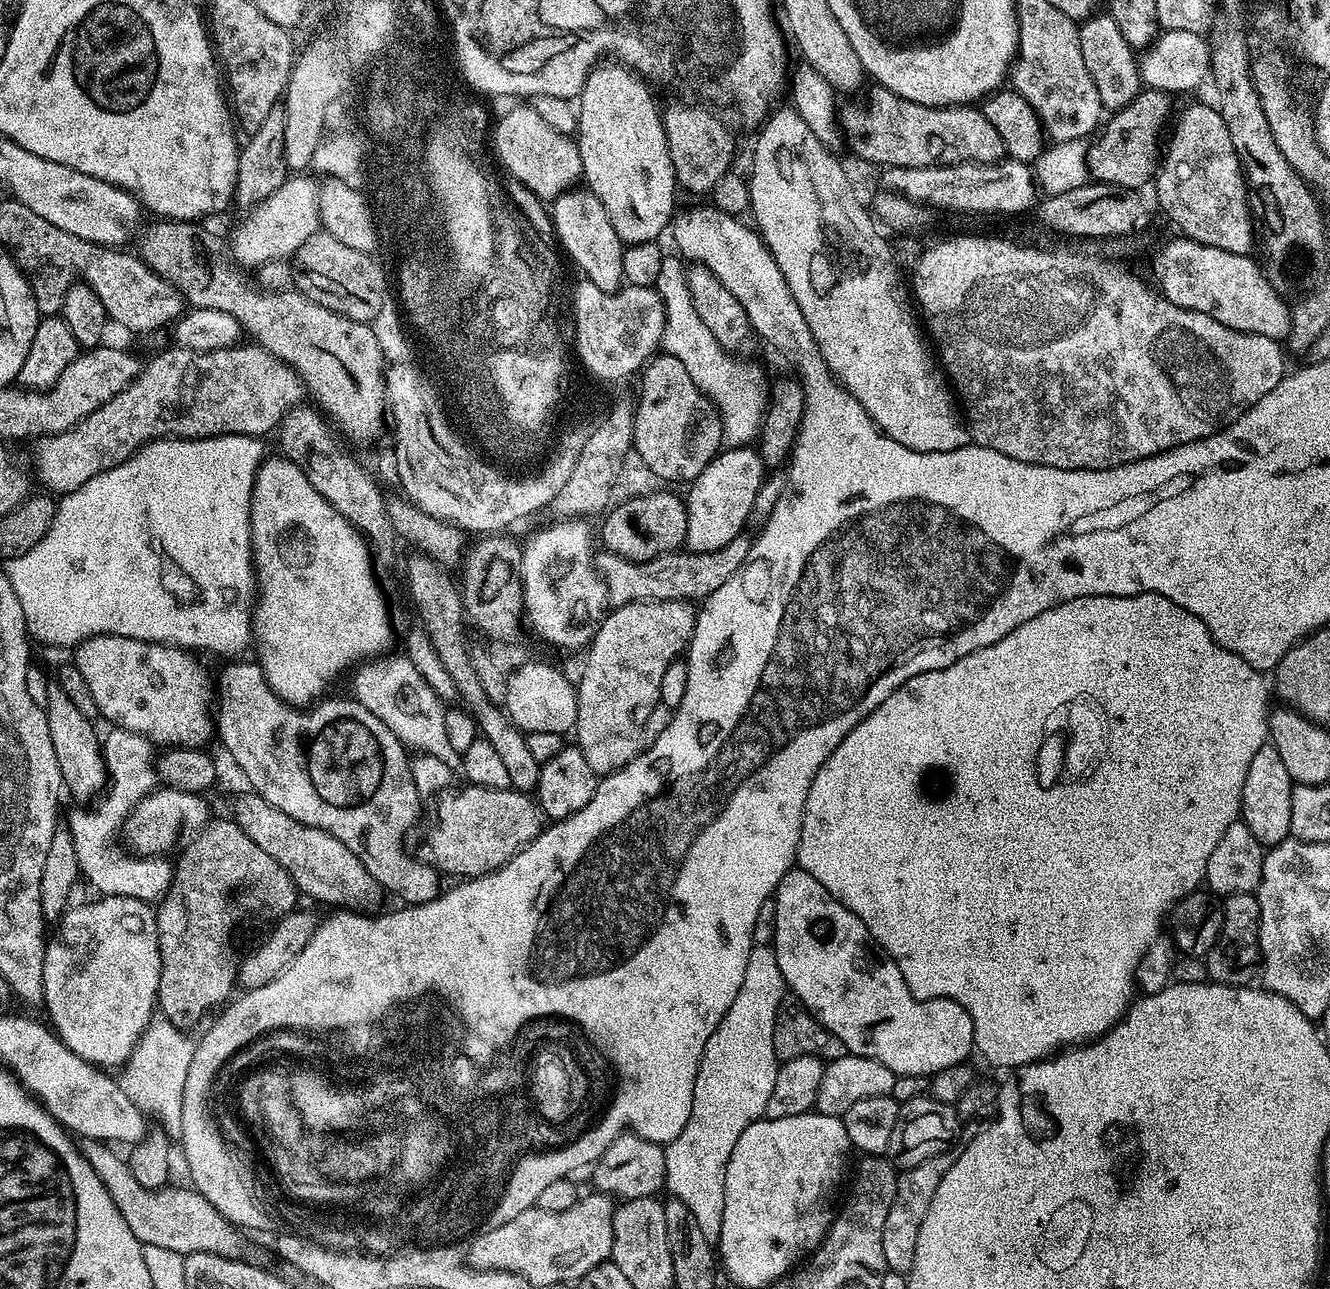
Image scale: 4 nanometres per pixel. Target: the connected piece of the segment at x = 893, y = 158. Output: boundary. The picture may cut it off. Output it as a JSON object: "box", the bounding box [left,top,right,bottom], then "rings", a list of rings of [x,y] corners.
{"box":[838,86,1005,168],"rings":[[[872,86],[865,104],[844,104],[838,108],[840,130],[846,148],[868,164],[880,164],[884,168],[921,168],[935,164],[994,164],[1005,159],[1004,143],[998,130],[990,126],[984,112],[976,106],[931,108],[918,102],[910,102],[898,94],[879,86]]]}

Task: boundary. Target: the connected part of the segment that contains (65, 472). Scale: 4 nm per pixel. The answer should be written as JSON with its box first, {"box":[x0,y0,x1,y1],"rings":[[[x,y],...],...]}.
{"box":[31,342,306,493],"rings":[[[241,342],[233,348],[209,352],[169,346],[141,367],[140,375],[126,390],[110,398],[110,402],[91,412],[85,420],[65,432],[39,437],[31,445],[32,464],[36,467],[37,478],[49,488],[45,488],[49,493],[73,492],[100,472],[126,462],[152,440],[200,440],[203,436],[221,437],[226,434],[264,438],[267,432],[275,433],[279,429],[282,417],[297,407],[303,396],[306,396],[306,389],[295,368],[255,342]]]}

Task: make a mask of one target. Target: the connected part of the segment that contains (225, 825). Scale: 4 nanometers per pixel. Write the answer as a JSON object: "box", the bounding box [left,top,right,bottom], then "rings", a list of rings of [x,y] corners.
{"box":[155,819,298,1030],"rings":[[[213,819],[185,848],[188,849],[181,854],[180,861],[175,861],[172,885],[155,909],[160,947],[160,981],[156,999],[163,1019],[181,1030],[194,1027],[211,1008],[220,1003],[223,1005],[233,995],[232,987],[235,989],[238,984],[238,955],[232,945],[236,927],[251,916],[285,916],[298,897],[296,883],[286,869],[278,866],[270,854],[256,845],[235,819]]]}

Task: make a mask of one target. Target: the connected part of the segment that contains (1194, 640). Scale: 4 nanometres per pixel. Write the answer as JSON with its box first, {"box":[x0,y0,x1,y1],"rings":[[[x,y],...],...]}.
{"box":[796,592,1270,1070],"rings":[[[1139,592],[1136,596],[1083,596],[1070,602],[1062,602],[1038,614],[1038,618],[1022,622],[1022,626],[1010,630],[1006,638],[998,638],[998,642],[982,650],[974,650],[974,654],[966,654],[966,658],[958,658],[958,662],[942,670],[930,670],[910,678],[902,686],[898,686],[898,690],[894,690],[894,694],[890,694],[886,702],[882,702],[870,715],[862,718],[862,722],[858,722],[858,726],[854,726],[854,730],[850,730],[850,734],[842,738],[834,754],[826,758],[818,774],[814,774],[814,782],[810,782],[810,794],[806,794],[806,806],[800,827],[800,845],[796,848],[796,864],[806,870],[806,874],[814,874],[814,878],[818,878],[818,882],[822,882],[822,886],[826,886],[834,899],[846,906],[846,910],[862,918],[872,939],[896,963],[898,970],[902,970],[902,978],[915,1000],[953,1000],[966,1010],[966,1014],[970,1014],[975,1051],[980,1051],[994,1067],[1015,1070],[1024,1064],[1049,1059],[1065,1046],[1080,1046],[1103,1036],[1119,1020],[1124,1019],[1134,1000],[1132,992],[1136,988],[1138,962],[1157,936],[1161,935],[1160,923],[1163,920],[1165,923],[1166,914],[1171,913],[1182,897],[1197,891],[1204,884],[1206,862],[1210,862],[1210,854],[1214,851],[1214,846],[1218,846],[1218,838],[1226,834],[1226,826],[1241,819],[1242,786],[1246,786],[1250,761],[1254,759],[1254,754],[1258,754],[1258,750],[1262,750],[1270,736],[1270,688],[1269,685],[1268,688],[1264,685],[1264,680],[1265,673],[1250,666],[1250,662],[1246,662],[1238,654],[1223,648],[1199,618],[1190,614],[1190,610],[1170,602],[1170,598],[1165,596]]]}

